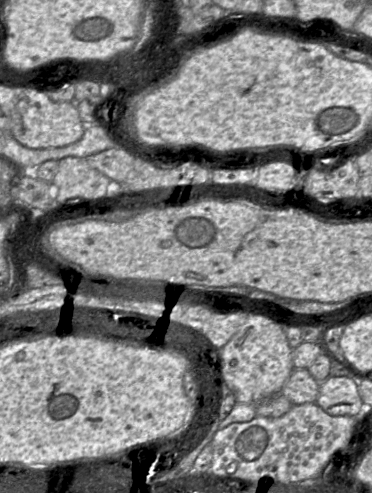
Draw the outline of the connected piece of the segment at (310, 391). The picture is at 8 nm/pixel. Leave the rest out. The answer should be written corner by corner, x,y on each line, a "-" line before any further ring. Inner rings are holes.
306,368
294,369
282,387
283,394
293,405
315,403
320,383

